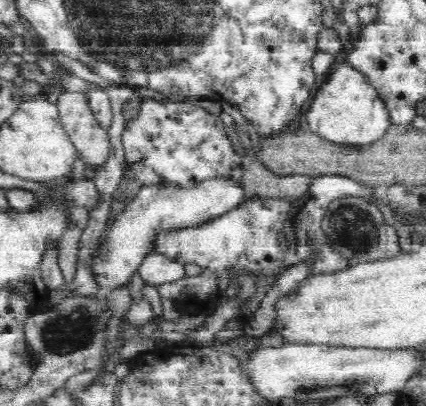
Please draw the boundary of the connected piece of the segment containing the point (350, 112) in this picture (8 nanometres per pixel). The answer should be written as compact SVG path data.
M350 64L340 65L329 76L331 81L321 87L323 91L316 94L315 105L307 111L307 129L331 142L363 148L380 140L388 132L393 125L392 118L388 106L369 78Z

